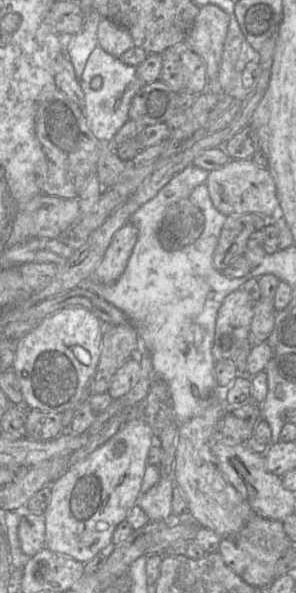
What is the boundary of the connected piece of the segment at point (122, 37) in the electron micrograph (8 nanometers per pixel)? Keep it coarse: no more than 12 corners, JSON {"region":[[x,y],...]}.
{"region":[[107,18],[99,46],[116,58],[134,46],[129,30]]}

